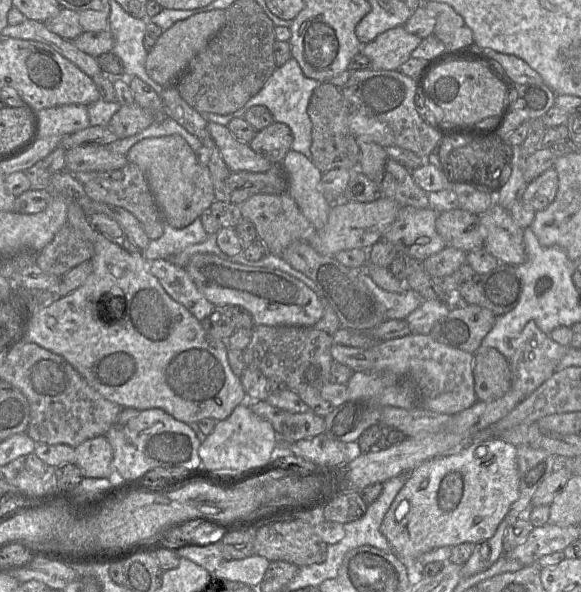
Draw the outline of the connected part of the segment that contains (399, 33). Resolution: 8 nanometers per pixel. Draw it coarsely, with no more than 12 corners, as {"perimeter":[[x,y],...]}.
{"perimeter":[[397,26],[363,44],[371,69],[399,70],[422,38]]}

